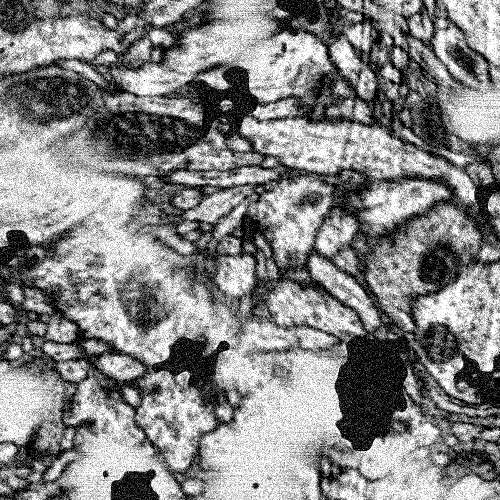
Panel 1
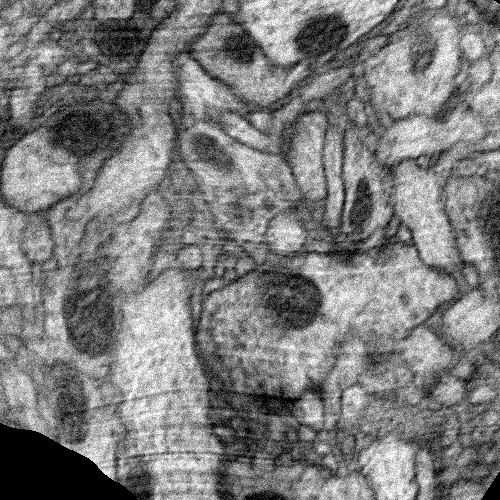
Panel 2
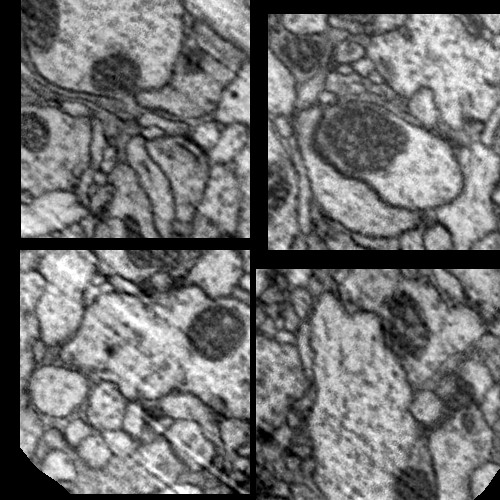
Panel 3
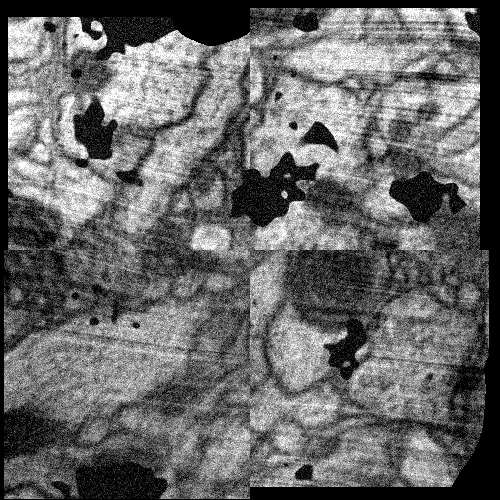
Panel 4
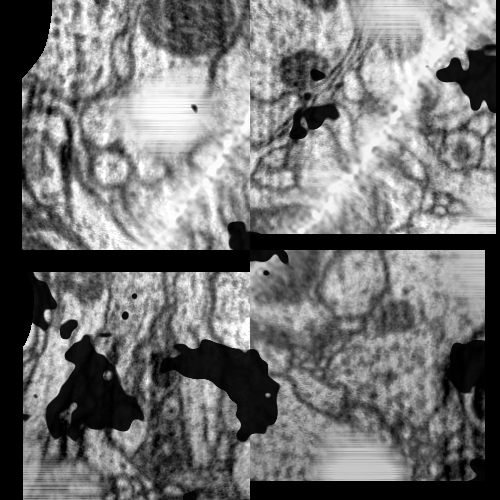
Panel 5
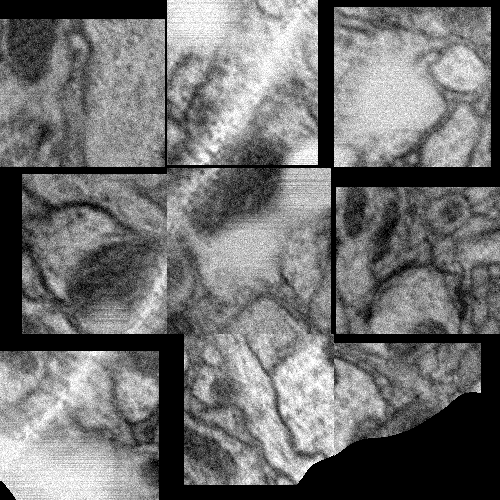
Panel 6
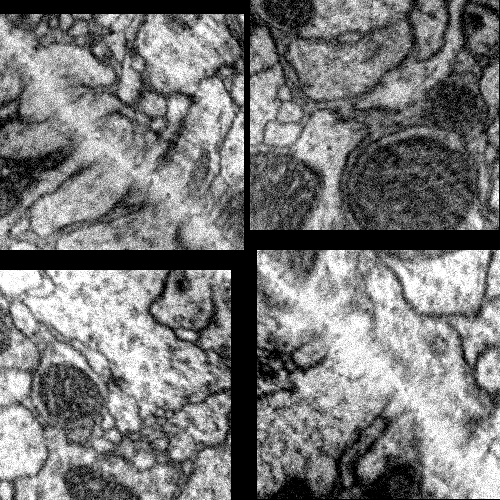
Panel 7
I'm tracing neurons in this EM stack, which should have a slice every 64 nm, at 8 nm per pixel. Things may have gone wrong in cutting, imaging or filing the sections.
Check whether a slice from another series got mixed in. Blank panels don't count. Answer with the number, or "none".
none

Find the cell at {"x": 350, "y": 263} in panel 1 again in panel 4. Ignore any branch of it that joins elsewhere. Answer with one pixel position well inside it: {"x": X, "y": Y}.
{"x": 39, "y": 153}

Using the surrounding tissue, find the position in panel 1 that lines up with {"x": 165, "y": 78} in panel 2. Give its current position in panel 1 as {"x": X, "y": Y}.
{"x": 397, "y": 172}

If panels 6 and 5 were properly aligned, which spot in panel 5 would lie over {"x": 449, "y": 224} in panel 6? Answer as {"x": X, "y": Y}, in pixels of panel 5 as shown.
{"x": 453, "y": 141}

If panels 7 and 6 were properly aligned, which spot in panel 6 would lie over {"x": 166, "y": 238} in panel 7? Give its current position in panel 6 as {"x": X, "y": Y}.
{"x": 366, "y": 146}

